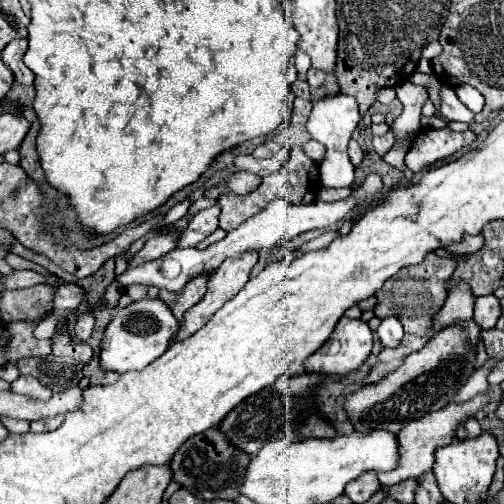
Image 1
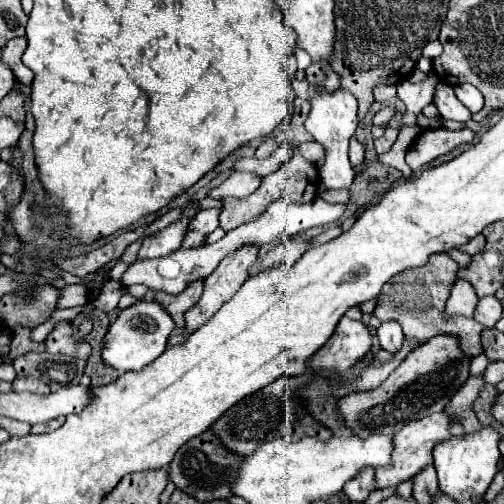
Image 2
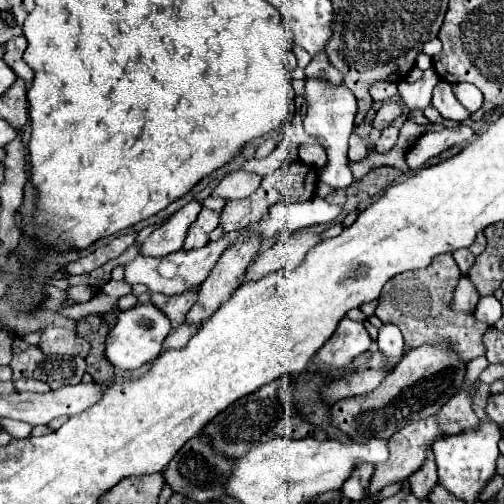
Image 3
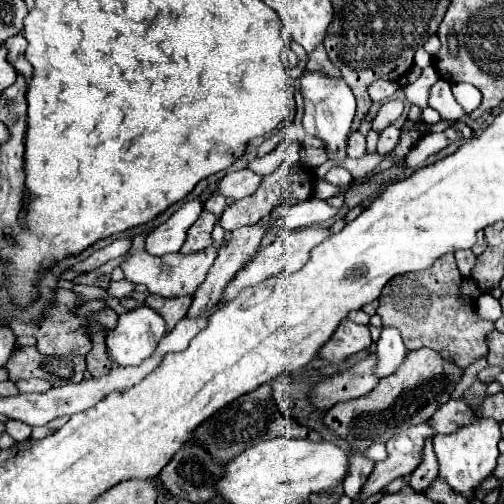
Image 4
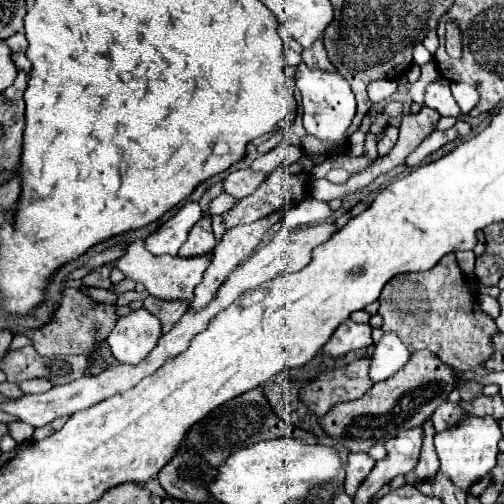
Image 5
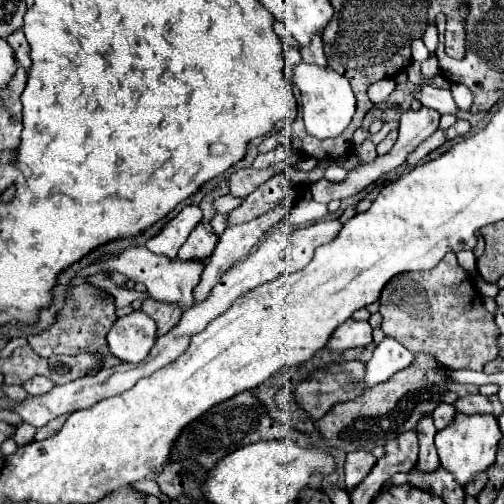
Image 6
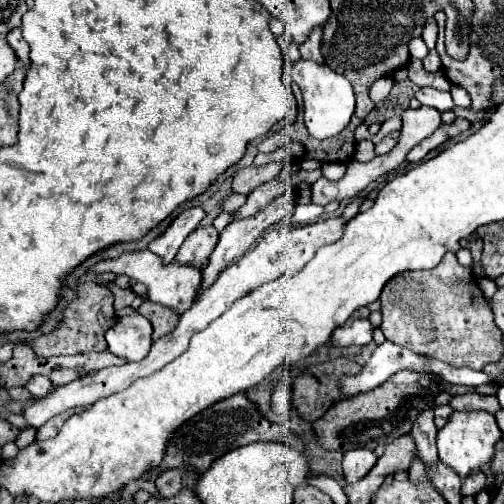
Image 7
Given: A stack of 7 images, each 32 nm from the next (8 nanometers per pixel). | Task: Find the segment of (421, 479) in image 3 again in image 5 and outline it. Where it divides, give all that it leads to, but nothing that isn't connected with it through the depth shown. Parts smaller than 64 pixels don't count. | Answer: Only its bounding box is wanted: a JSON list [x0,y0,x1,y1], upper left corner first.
[414,418,440,478]

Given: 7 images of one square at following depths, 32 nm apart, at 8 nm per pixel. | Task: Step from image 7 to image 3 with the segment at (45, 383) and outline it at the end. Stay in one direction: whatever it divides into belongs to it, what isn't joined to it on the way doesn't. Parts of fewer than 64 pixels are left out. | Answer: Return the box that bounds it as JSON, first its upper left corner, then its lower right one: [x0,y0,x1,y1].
[14,378,48,392]

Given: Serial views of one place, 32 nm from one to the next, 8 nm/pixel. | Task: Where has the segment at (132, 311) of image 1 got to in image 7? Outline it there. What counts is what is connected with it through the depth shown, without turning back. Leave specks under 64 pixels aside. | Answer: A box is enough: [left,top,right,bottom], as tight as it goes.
[106,312,152,362]

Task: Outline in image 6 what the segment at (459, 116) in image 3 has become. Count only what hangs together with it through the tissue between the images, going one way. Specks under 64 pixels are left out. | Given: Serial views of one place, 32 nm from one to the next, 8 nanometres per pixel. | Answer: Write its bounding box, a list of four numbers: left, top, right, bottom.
[420,86,458,114]

